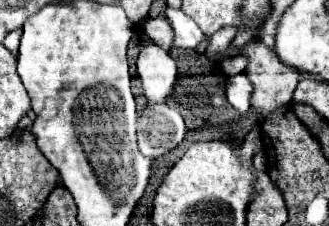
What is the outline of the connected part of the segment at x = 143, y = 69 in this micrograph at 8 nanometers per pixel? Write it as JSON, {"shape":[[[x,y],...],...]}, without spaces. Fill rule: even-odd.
{"shape":[[[148,44],[138,56],[138,76],[142,80],[144,98],[154,104],[166,102],[176,82],[176,62],[170,54],[156,46]]]}

